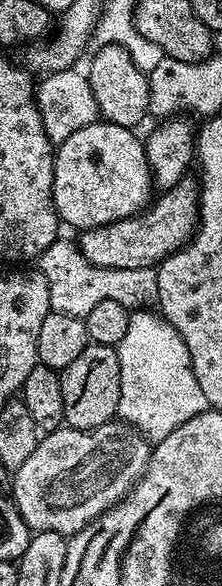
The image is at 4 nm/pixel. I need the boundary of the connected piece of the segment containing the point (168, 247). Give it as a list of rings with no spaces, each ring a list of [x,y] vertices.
[[[193,176],[181,178],[179,184],[175,184],[160,196],[162,198],[157,203],[154,201],[152,205],[142,210],[139,214],[133,214],[131,217],[124,218],[118,222],[97,226],[93,230],[80,231],[79,245],[85,259],[99,268],[123,268],[124,270],[130,270],[131,268],[153,268],[164,258],[170,258],[176,250],[184,248],[192,239],[197,229],[199,217],[198,179]]]

